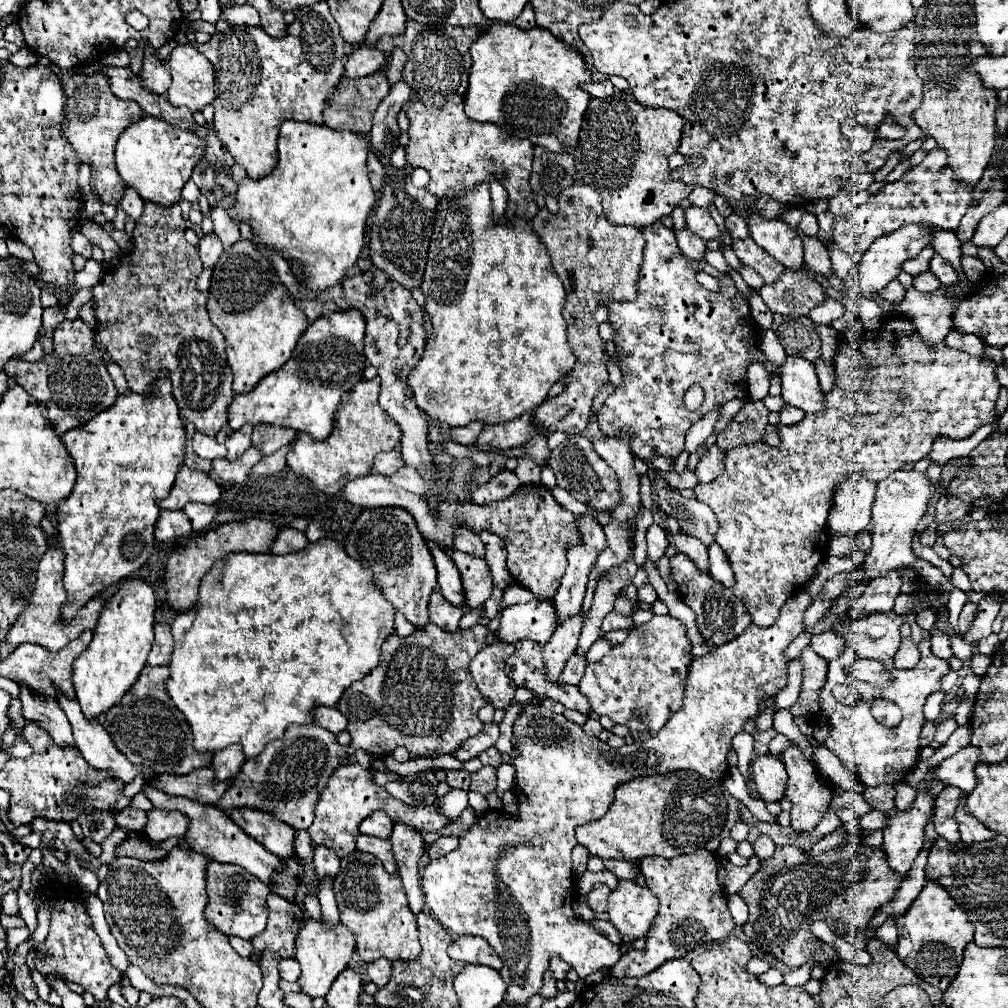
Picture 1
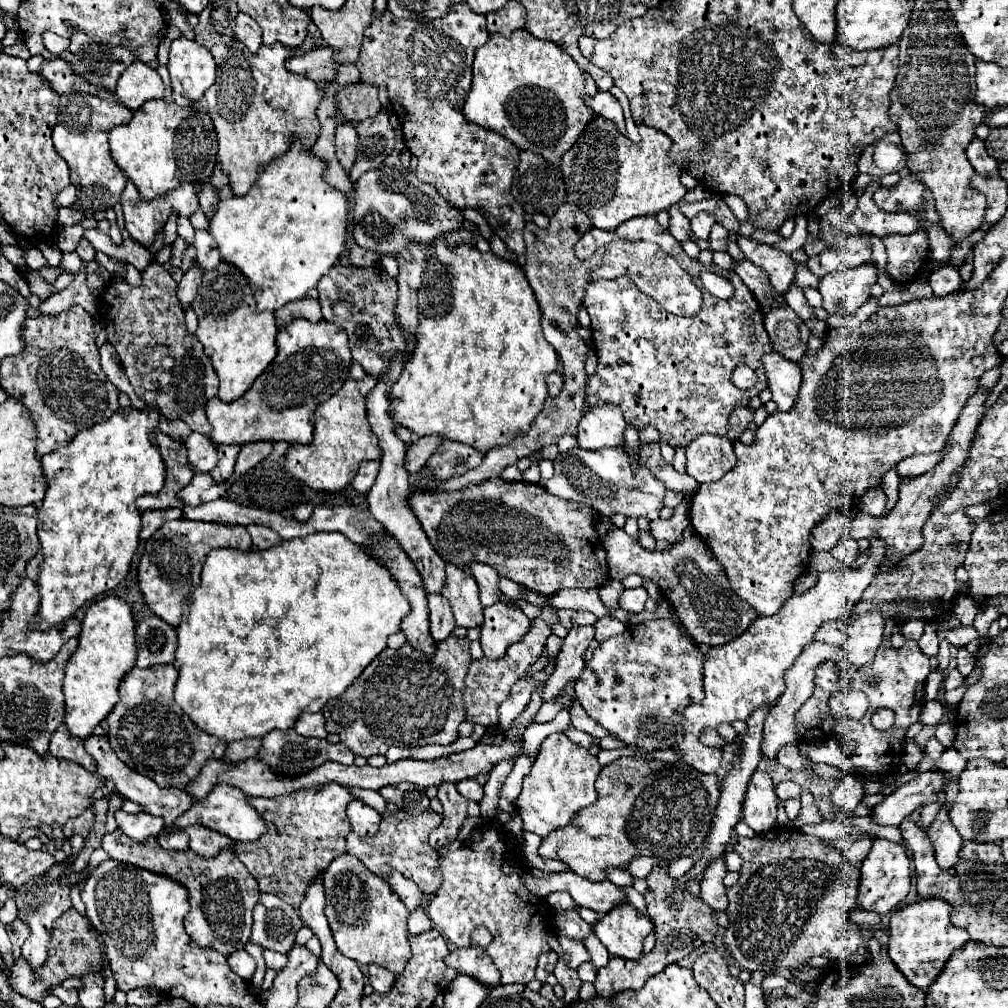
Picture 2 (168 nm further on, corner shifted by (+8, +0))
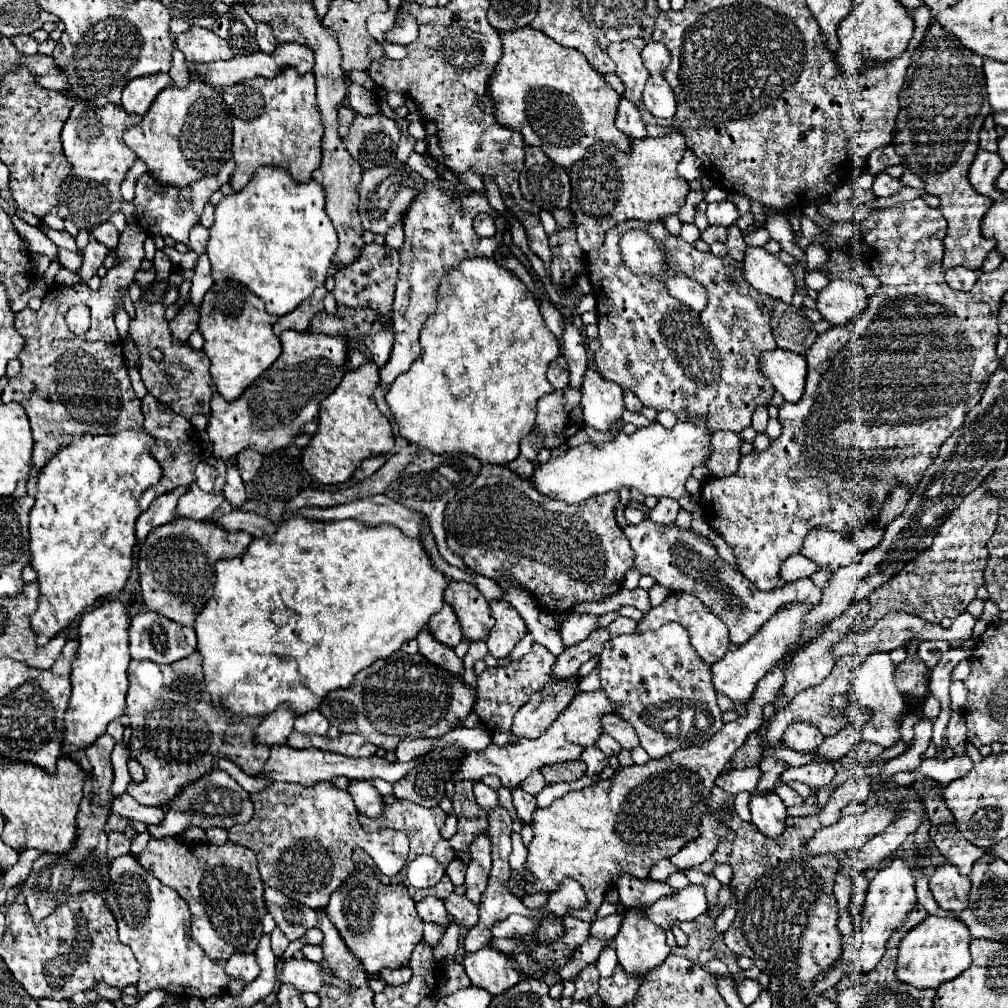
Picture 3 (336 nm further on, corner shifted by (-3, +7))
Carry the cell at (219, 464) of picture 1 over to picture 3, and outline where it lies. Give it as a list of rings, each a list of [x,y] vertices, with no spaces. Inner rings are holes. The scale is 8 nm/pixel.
[[[191,483],[187,493],[181,495],[177,513],[179,517],[189,517],[189,519],[209,519],[213,511],[225,501],[225,495],[219,491],[203,491],[199,489],[197,483]]]

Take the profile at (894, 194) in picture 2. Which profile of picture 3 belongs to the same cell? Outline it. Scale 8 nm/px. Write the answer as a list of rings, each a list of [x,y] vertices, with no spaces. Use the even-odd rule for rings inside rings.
[[[879,173],[875,177],[875,183],[873,183],[873,193],[881,195],[881,197],[887,197],[887,195],[895,195],[903,187],[905,187],[905,183],[901,179],[895,179],[895,177],[887,175],[887,173]]]

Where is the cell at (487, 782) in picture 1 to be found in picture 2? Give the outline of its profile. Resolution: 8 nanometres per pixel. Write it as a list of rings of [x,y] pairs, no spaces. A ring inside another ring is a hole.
[[[474,778],[458,782],[458,784],[456,784],[456,788],[458,788],[458,792],[460,792],[464,798],[468,798],[468,800],[472,800],[472,802],[478,802],[478,800],[484,796],[482,786],[480,786]]]

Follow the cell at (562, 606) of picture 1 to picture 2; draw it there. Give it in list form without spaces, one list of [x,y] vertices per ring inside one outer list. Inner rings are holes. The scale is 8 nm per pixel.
[[[548,608],[536,618],[532,620],[532,630],[528,632],[528,636],[518,642],[518,644],[512,644],[506,652],[504,658],[498,658],[498,660],[490,660],[490,658],[482,658],[482,660],[474,660],[468,668],[468,674],[466,674],[466,690],[464,690],[464,704],[466,704],[466,722],[472,722],[472,724],[482,724],[486,728],[494,728],[496,722],[498,722],[498,706],[500,702],[504,702],[504,698],[508,698],[510,694],[510,688],[514,686],[514,682],[518,682],[526,670],[538,660],[540,652],[544,650],[544,644],[548,640],[548,636],[552,634],[550,632],[550,624],[552,622],[558,622],[556,614],[550,612]]]

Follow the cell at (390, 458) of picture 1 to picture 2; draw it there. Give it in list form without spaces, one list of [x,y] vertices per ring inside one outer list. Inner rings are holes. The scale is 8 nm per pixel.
[[[380,460],[362,462],[362,464],[360,464],[360,470],[358,470],[358,474],[356,474],[356,478],[352,480],[352,486],[354,486],[358,492],[366,494],[366,492],[370,490],[370,486],[374,484],[374,480],[376,480],[378,468],[380,468]]]

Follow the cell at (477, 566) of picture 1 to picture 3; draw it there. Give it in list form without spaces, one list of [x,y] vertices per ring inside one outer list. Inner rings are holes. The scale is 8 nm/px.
[[[451,581],[445,589],[445,601],[455,609],[467,639],[487,639],[495,619],[489,609],[489,601],[473,583]]]

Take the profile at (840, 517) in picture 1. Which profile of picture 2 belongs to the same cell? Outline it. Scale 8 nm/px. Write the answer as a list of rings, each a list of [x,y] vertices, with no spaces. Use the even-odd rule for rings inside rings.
[[[834,510],[830,512],[810,534],[810,552],[832,552],[836,548],[836,544],[840,542],[842,534],[846,532],[846,528],[850,526],[850,518],[844,516],[842,512]]]

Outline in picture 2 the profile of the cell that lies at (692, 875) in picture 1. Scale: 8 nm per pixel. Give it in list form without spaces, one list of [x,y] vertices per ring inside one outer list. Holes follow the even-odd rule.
[[[656,868],[646,878],[648,892],[644,894],[648,902],[648,912],[654,922],[654,934],[656,934],[656,946],[650,954],[644,954],[640,960],[624,960],[624,958],[610,958],[604,968],[598,970],[594,988],[596,994],[602,998],[612,998],[612,994],[624,992],[624,990],[640,990],[648,978],[662,972],[668,964],[678,962],[692,950],[714,942],[718,936],[718,924],[714,920],[714,910],[702,902],[702,898],[692,898],[690,892],[684,892],[684,902],[680,906],[668,904],[668,894],[672,894],[676,880],[668,876],[668,868]]]

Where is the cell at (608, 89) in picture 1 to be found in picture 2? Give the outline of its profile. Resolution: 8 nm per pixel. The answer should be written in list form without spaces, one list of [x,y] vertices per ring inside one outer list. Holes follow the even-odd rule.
[[[598,92],[596,96],[588,96],[584,102],[586,102],[586,106],[592,108],[598,116],[608,118],[610,122],[614,122],[616,128],[620,130],[620,134],[626,134],[620,102],[618,102],[610,92]]]

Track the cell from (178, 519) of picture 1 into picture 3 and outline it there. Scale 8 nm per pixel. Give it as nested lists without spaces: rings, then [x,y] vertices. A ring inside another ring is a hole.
[[[177,487],[175,491],[161,495],[159,499],[155,499],[155,503],[151,503],[147,511],[141,513],[141,517],[137,519],[137,539],[139,541],[143,541],[151,529],[171,523],[177,517],[177,501],[183,495],[183,491],[187,491],[187,487]]]

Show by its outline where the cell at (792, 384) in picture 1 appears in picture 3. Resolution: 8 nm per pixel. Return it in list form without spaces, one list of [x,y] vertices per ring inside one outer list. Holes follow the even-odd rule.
[[[783,349],[767,351],[761,355],[761,371],[765,371],[775,391],[779,391],[785,401],[795,403],[801,399],[807,375],[807,361],[803,355]]]

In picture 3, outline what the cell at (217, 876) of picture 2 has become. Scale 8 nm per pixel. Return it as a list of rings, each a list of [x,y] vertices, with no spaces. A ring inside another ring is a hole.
[[[151,837],[149,843],[147,843],[147,847],[137,855],[137,859],[139,859],[139,863],[147,871],[151,871],[153,875],[157,875],[159,881],[163,881],[165,885],[173,887],[187,901],[187,905],[191,909],[191,939],[197,941],[203,947],[203,951],[207,951],[207,955],[211,959],[229,959],[233,953],[253,953],[255,951],[255,947],[259,943],[259,937],[263,935],[261,921],[263,921],[267,909],[265,909],[265,903],[263,903],[263,889],[265,889],[265,885],[261,881],[261,875],[259,875],[259,869],[257,869],[257,859],[255,859],[255,853],[251,849],[247,849],[247,847],[239,845],[239,843],[231,843],[231,841],[227,841],[225,845],[219,847],[219,845],[213,845],[213,843],[179,843],[175,837],[161,837],[161,839]]]

